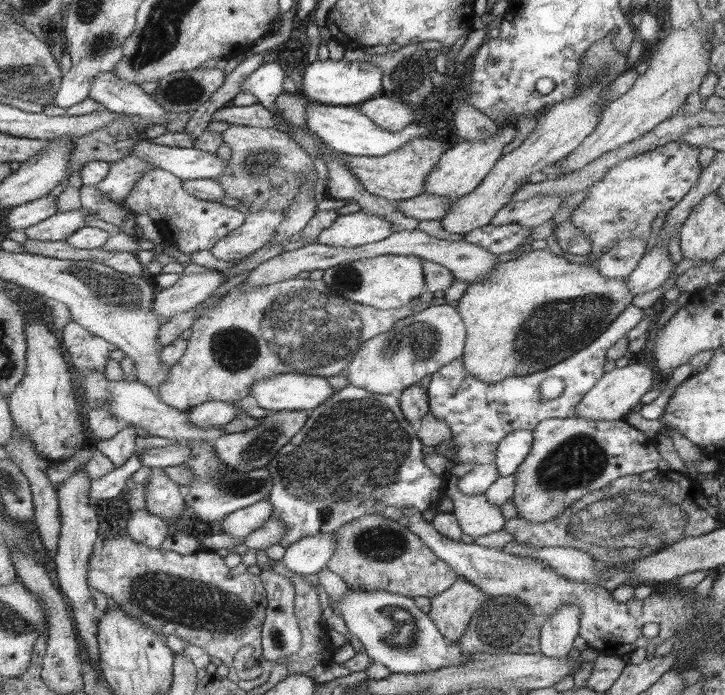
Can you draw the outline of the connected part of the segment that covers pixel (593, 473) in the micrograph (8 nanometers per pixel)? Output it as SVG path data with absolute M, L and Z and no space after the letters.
M581 417L543 420L533 431L529 455L514 474L515 487L511 501L516 505L517 516L528 522L548 522L563 514L576 500L606 487L616 479L658 469L662 458L658 454L654 439L656 438L646 438L642 431L624 420L586 420Z

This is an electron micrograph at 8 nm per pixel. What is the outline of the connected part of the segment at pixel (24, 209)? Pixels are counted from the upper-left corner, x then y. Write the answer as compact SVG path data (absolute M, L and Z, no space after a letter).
M48 194L26 204L12 207L6 215L6 226L10 226L12 230L27 229L46 220L49 216L58 213L56 199L57 197Z

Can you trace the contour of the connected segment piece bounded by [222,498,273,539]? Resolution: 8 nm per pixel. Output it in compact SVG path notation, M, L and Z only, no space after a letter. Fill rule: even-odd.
M266 499L258 503L242 508L242 510L231 513L222 520L222 530L230 537L244 539L270 518L273 511L273 504Z

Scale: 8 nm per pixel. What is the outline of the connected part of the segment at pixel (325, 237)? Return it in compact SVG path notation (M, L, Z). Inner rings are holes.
M358 211L340 215L316 242L330 247L357 248L387 239L395 230L383 216Z

